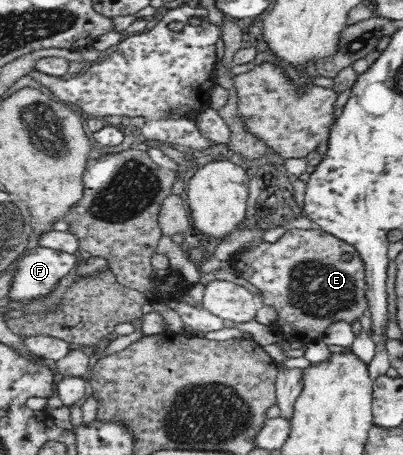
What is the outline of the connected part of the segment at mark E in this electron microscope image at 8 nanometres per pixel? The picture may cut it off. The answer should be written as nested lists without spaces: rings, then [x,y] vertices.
[[[287,228],[287,232],[281,236],[276,242],[260,241],[259,244],[252,247],[243,247],[242,249],[234,252],[234,254],[229,259],[230,267],[237,277],[245,279],[249,284],[252,284],[257,288],[256,298],[259,306],[269,306],[275,310],[275,320],[270,325],[273,332],[281,338],[283,341],[301,341],[302,343],[311,342],[312,340],[320,339],[323,336],[325,329],[337,320],[345,320],[351,322],[355,318],[359,318],[365,309],[367,308],[367,301],[365,296],[365,291],[367,287],[367,282],[365,281],[365,266],[362,263],[361,257],[355,250],[354,246],[347,244],[345,241],[333,236],[319,228],[313,228],[311,230],[302,229],[291,229]]]

